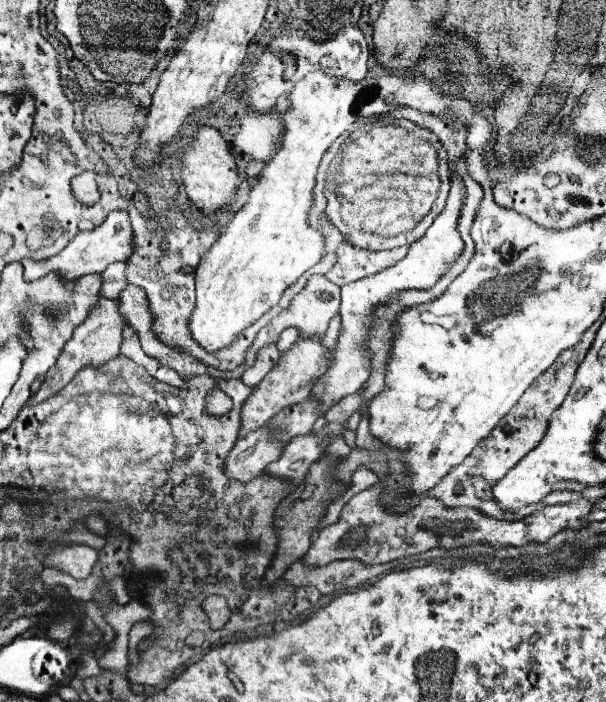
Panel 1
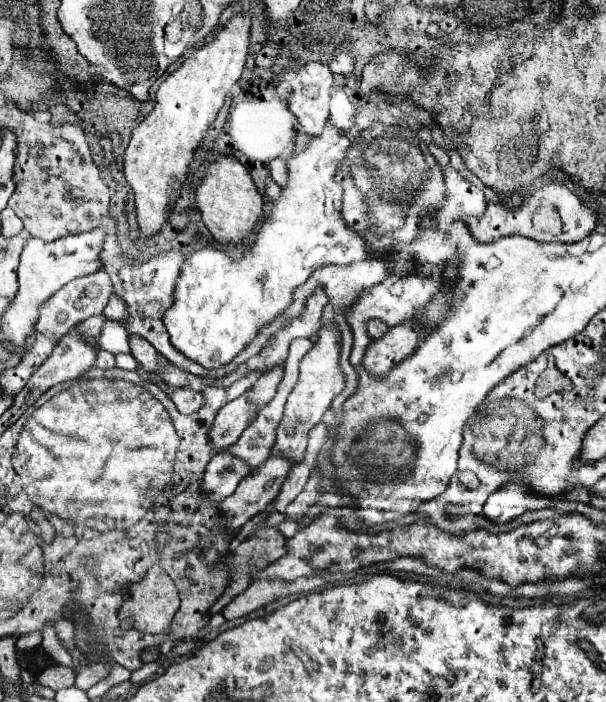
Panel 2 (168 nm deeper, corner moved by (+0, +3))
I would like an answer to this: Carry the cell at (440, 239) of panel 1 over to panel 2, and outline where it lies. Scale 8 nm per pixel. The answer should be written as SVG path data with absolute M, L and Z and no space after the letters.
M336 324L324 326L320 330L320 340L300 362L300 378L286 400L284 416L276 428L276 442L270 450L272 456L276 456L276 454L284 456L292 464L300 464L304 460L310 428L320 422L320 418L328 410L332 398L338 396L344 388L344 376L338 366L338 354L340 354L340 330Z

